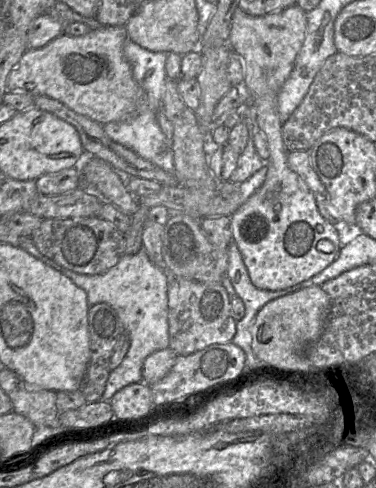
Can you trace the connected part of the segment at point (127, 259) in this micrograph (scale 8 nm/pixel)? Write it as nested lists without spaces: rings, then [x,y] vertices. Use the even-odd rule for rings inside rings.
[[[20,237],[19,247],[82,288],[87,294],[89,307],[97,303],[108,303],[113,307],[124,331],[129,335],[128,352],[121,364],[110,372],[100,400],[110,401],[123,387],[143,381],[142,365],[146,357],[155,351],[169,347],[168,272],[152,263],[143,249],[133,255],[123,254],[115,266],[102,274],[84,275],[71,271],[44,256],[30,237]]]

